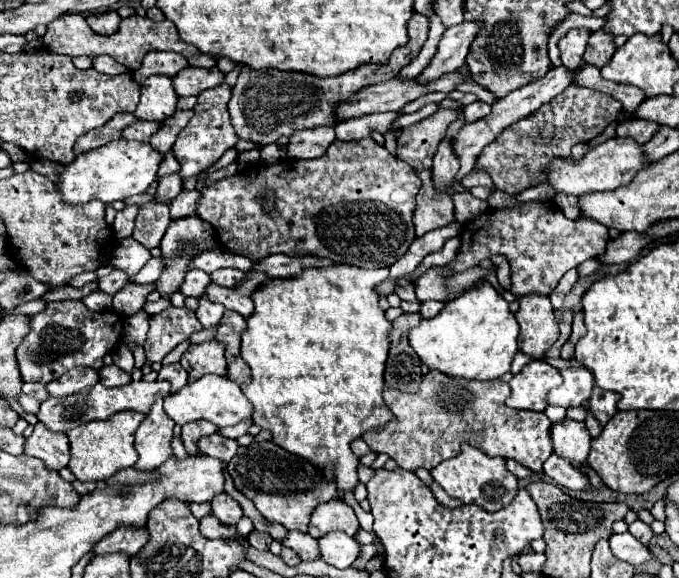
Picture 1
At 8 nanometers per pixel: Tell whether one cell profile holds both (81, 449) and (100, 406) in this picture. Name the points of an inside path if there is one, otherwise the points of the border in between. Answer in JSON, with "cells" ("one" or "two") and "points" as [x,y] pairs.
{"cells":"two","points":[[67,433],[84,423],[106,420],[114,415],[114,413],[119,413],[120,411],[132,410],[145,414]]}

